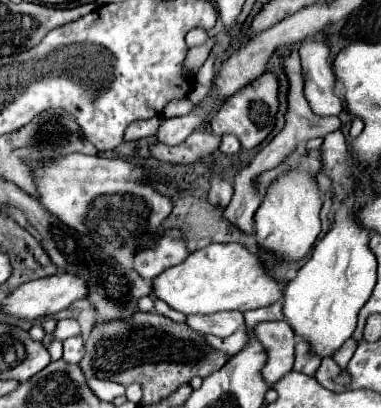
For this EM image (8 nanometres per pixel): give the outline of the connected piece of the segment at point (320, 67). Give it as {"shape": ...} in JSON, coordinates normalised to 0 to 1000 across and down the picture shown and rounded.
{"shape":[[[803,96],[798,105],[787,105],[782,115],[787,125],[787,145],[793,145],[793,184],[798,184],[798,238],[808,238],[808,252],[819,262],[819,272],[840,287],[861,287],[861,282],[887,282],[903,257],[892,248],[892,238],[882,233],[882,194],[871,179],[871,164],[861,154],[866,140],[866,115],[850,100],[829,100],[829,96]]]}

